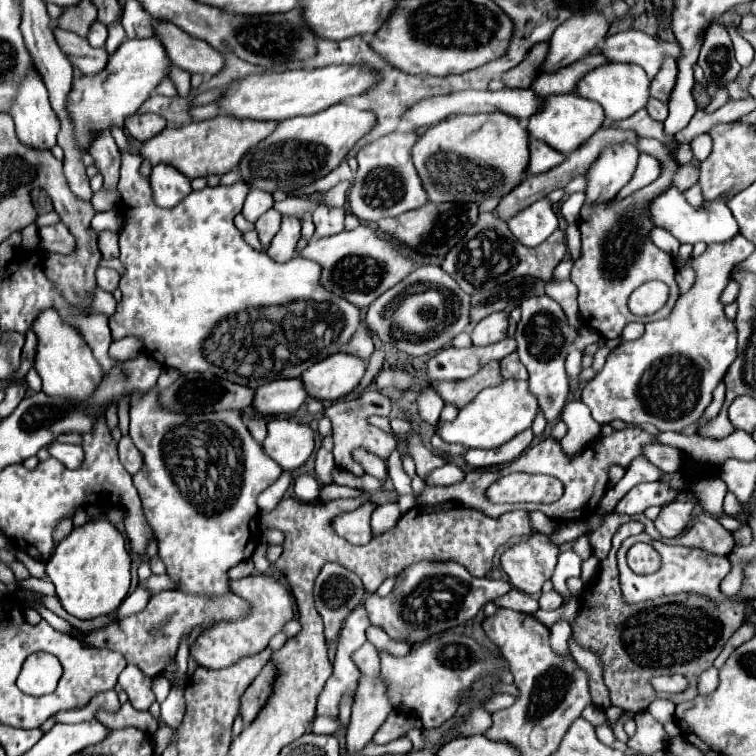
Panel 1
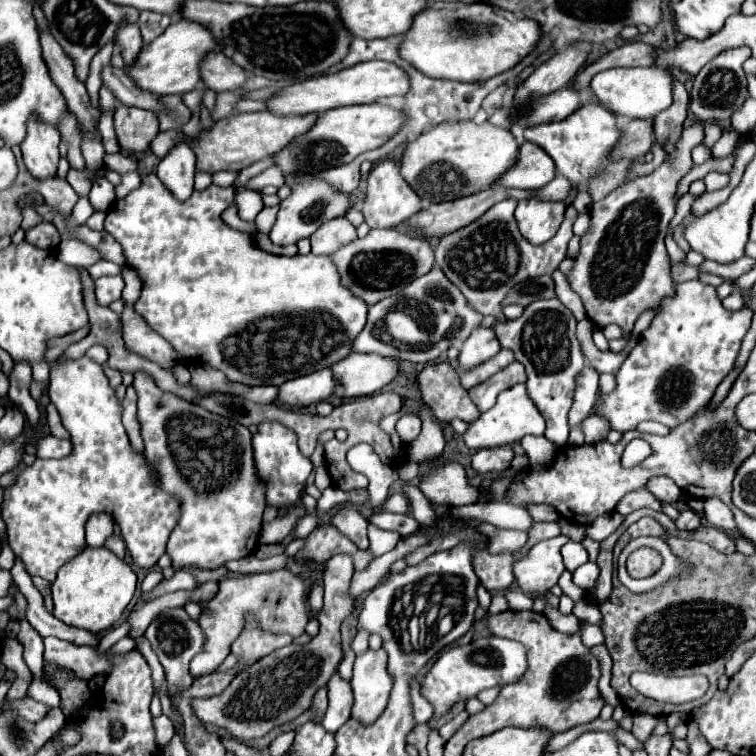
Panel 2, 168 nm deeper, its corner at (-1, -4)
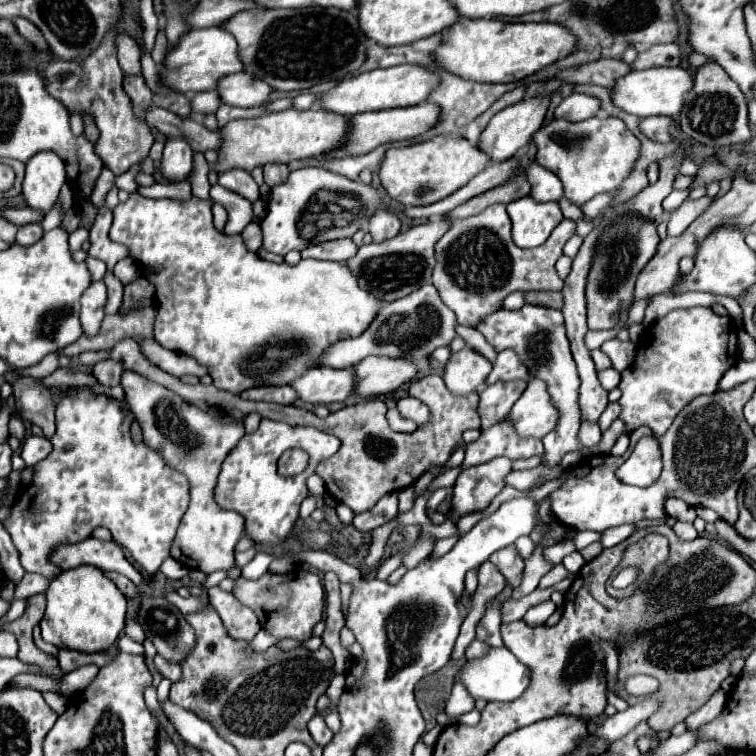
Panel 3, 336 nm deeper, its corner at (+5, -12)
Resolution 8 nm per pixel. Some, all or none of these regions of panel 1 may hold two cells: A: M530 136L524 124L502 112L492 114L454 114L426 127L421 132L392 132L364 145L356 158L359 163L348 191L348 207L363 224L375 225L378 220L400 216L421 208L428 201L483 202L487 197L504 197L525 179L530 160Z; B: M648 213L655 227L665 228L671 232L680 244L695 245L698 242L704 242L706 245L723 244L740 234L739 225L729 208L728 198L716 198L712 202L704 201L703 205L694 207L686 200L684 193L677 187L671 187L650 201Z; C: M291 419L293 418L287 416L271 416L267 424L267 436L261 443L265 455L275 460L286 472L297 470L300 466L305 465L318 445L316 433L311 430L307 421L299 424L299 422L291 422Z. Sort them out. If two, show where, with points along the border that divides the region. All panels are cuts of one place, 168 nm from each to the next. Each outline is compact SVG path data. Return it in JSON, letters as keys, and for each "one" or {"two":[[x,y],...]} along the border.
{"A":{"two":[[419,132],[411,148],[411,160],[428,200]]},"B":"one","C":"one"}

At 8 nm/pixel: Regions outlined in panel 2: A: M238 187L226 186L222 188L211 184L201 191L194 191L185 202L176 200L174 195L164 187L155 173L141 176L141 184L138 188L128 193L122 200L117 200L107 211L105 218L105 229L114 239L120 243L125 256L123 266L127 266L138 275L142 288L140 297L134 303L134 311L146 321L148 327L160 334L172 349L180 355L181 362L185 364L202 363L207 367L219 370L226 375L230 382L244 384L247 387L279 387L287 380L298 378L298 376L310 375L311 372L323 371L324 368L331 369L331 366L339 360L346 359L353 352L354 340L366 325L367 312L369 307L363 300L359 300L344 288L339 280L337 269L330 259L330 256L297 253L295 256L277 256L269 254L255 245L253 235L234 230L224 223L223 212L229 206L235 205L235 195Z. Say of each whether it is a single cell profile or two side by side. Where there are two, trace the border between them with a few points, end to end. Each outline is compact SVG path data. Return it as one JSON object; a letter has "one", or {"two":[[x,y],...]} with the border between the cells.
{"A":"one"}

